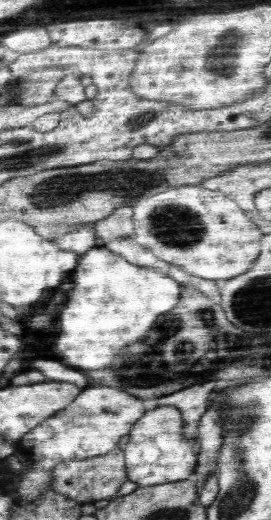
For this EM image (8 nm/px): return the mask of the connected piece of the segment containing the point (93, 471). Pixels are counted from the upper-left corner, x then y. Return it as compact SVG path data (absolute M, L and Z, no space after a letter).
M118 447L104 456L90 457L86 460L71 460L58 463L54 467L52 489L79 504L93 503L100 499L112 498L118 488L127 480L124 451Z

